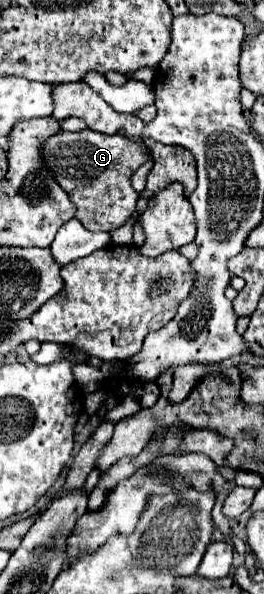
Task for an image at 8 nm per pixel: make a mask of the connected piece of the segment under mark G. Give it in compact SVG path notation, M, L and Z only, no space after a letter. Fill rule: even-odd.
M93 129L69 133L59 131L43 145L43 159L57 183L69 193L77 207L75 217L89 231L115 231L135 213L139 193L131 185L133 173L147 161L145 145L121 135L105 135Z

